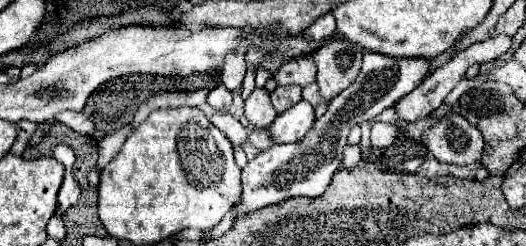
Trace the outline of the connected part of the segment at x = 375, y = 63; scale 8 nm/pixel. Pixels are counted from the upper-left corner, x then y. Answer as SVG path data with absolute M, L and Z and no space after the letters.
M364 52L364 62L358 78L328 104L328 112L320 116L310 132L294 144L278 144L270 150L260 152L242 170L242 196L236 202L240 216L256 212L264 206L278 204L292 196L320 196L332 174L342 162L342 150L346 144L346 134L354 122L372 120L384 108L390 108L396 100L412 92L430 74L430 58L392 58L384 54Z

